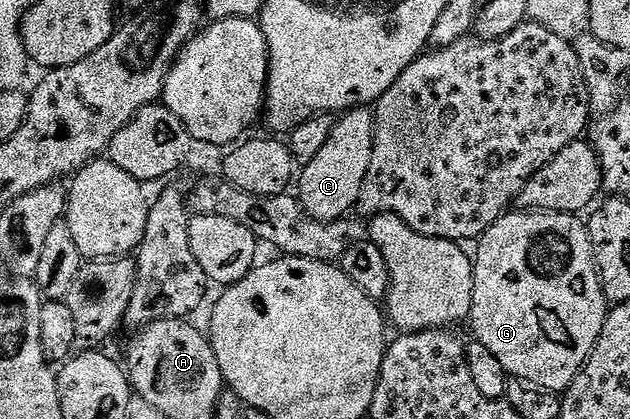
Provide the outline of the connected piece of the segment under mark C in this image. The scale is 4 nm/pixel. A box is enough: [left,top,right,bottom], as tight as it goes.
[296,109,374,221]

